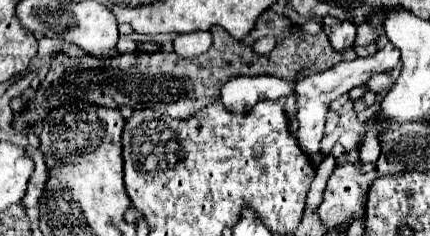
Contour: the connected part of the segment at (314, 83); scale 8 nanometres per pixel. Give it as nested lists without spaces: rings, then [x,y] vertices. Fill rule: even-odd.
[[[387,43],[383,49],[379,49],[375,55],[371,57],[363,57],[363,59],[353,59],[353,61],[341,61],[339,65],[335,65],[333,69],[327,69],[325,73],[317,73],[313,77],[305,77],[301,81],[295,81],[295,99],[297,99],[297,113],[295,119],[299,123],[297,129],[297,141],[299,147],[305,155],[313,155],[319,151],[319,141],[323,137],[323,127],[325,127],[325,115],[329,111],[331,101],[335,101],[337,97],[345,95],[347,91],[351,91],[353,87],[363,85],[371,75],[375,73],[385,73],[391,71],[393,67],[399,65],[399,51]]]

